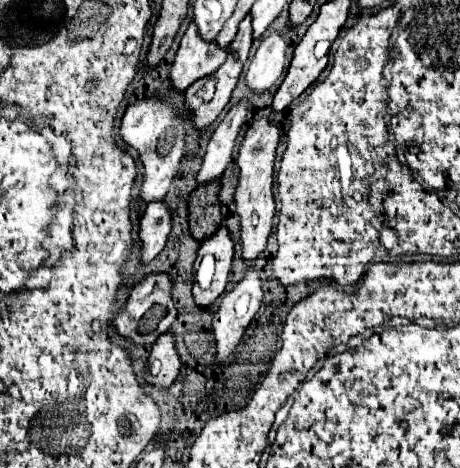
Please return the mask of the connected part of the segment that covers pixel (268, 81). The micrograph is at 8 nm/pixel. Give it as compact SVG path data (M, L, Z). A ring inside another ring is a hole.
M274 32L266 40L262 40L260 48L256 50L246 70L246 86L250 88L252 94L268 92L284 74L286 48L288 44L280 32Z

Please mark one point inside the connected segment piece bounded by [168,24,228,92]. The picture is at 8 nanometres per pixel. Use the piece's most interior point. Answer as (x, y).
(195, 59)

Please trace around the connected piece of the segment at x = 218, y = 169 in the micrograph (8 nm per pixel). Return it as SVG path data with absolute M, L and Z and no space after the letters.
M242 100L240 104L232 106L230 112L226 114L226 118L218 124L218 128L214 130L214 134L208 142L204 162L198 170L198 176L196 176L198 184L208 184L222 176L226 164L230 162L232 148L234 148L236 136L240 132L240 126L250 120L250 114L252 114L252 108L248 106L248 100Z

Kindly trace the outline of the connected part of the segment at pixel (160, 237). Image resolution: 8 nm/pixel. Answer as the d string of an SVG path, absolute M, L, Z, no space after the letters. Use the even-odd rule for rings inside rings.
M164 202L150 204L140 218L140 264L150 264L164 248L172 230L172 214Z

